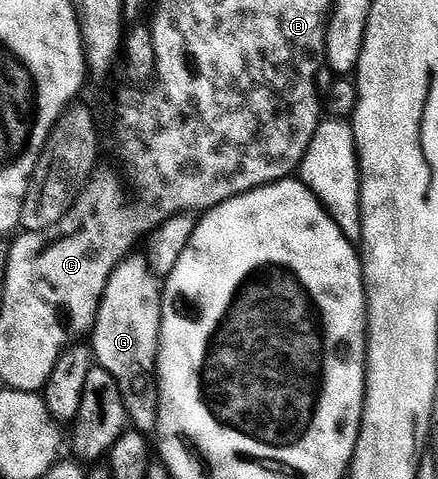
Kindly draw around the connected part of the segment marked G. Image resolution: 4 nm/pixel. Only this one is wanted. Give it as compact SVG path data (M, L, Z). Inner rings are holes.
M134 251L127 255L114 268L114 273L106 285L107 294L119 293L114 305L122 309L126 317L117 317L110 313L99 316L94 322L92 338L92 357L97 368L103 369L116 381L122 393L123 403L127 407L129 424L143 435L154 435L158 432L158 340L162 334L162 318L134 317L138 309L161 310L164 285L150 265Z

